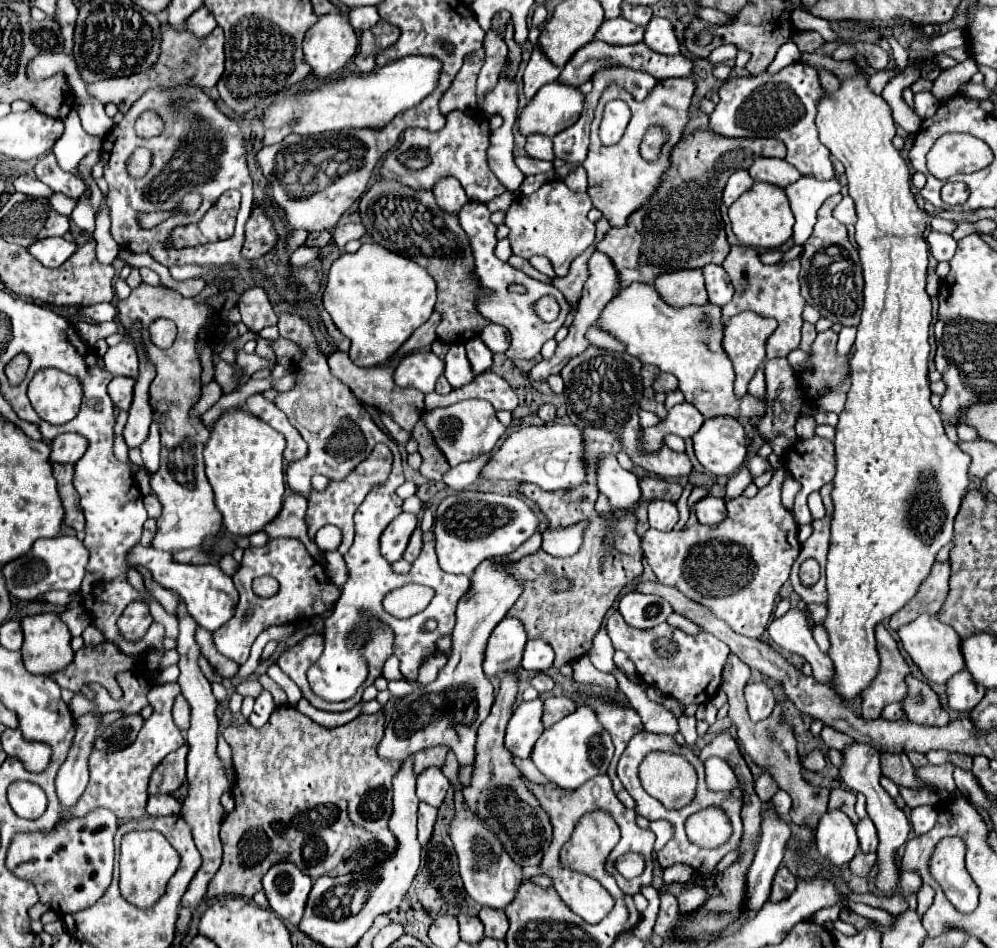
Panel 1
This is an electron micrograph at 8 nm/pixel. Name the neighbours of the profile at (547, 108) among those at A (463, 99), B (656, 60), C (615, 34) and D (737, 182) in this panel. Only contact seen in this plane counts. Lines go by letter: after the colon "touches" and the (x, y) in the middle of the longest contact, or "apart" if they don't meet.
A: apart
B: touches (566, 84)
C: apart
D: apart

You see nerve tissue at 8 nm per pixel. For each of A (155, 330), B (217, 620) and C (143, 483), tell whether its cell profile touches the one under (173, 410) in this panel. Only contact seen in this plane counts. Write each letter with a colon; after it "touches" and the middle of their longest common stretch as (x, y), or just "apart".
A: touches (174, 338)
B: touches (160, 550)
C: touches (150, 484)

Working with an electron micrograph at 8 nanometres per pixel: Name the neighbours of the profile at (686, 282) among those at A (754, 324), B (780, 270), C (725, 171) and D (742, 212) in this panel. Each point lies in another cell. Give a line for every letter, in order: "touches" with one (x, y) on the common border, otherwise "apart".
A: apart
B: apart
C: touches (676, 268)
D: apart

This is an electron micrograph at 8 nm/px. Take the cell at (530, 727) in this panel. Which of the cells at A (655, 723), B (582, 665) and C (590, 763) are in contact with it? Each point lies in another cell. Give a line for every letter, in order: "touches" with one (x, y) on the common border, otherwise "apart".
A: apart
B: apart
C: touches (536, 742)

